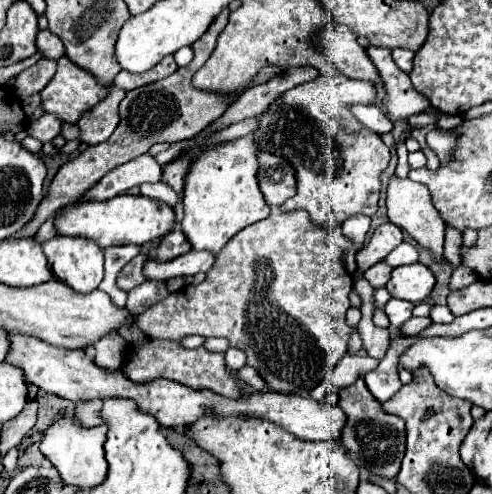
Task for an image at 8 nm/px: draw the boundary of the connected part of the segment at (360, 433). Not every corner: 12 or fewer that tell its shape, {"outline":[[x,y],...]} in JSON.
{"outline":[[359,378],[339,390],[341,444],[377,476],[395,478],[405,420]]}

